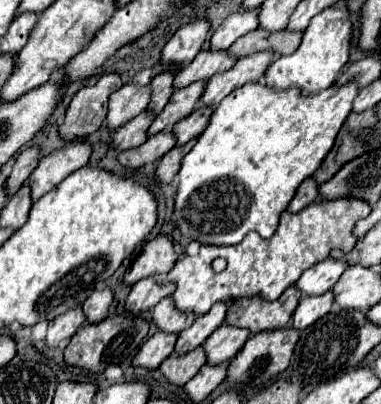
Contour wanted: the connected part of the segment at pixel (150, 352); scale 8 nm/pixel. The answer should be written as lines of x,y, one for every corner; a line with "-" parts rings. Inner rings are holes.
156,332
152,338
144,342
140,352
134,358
134,366
146,366
146,368
158,368
174,350
178,334
162,334

